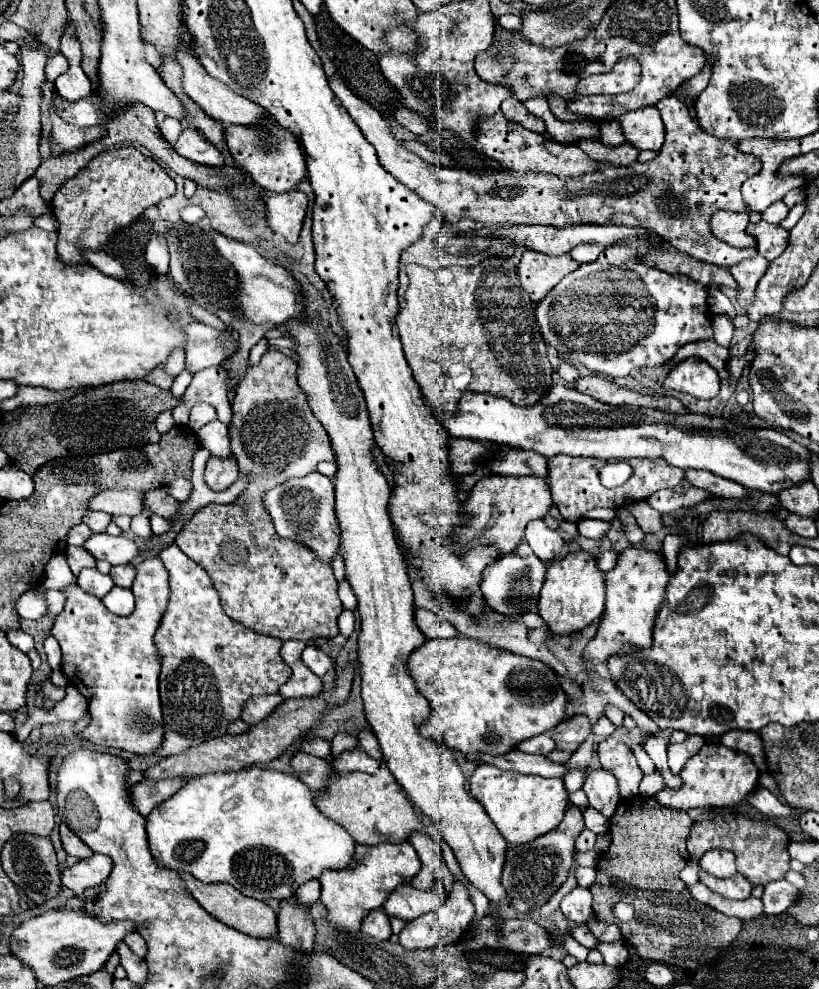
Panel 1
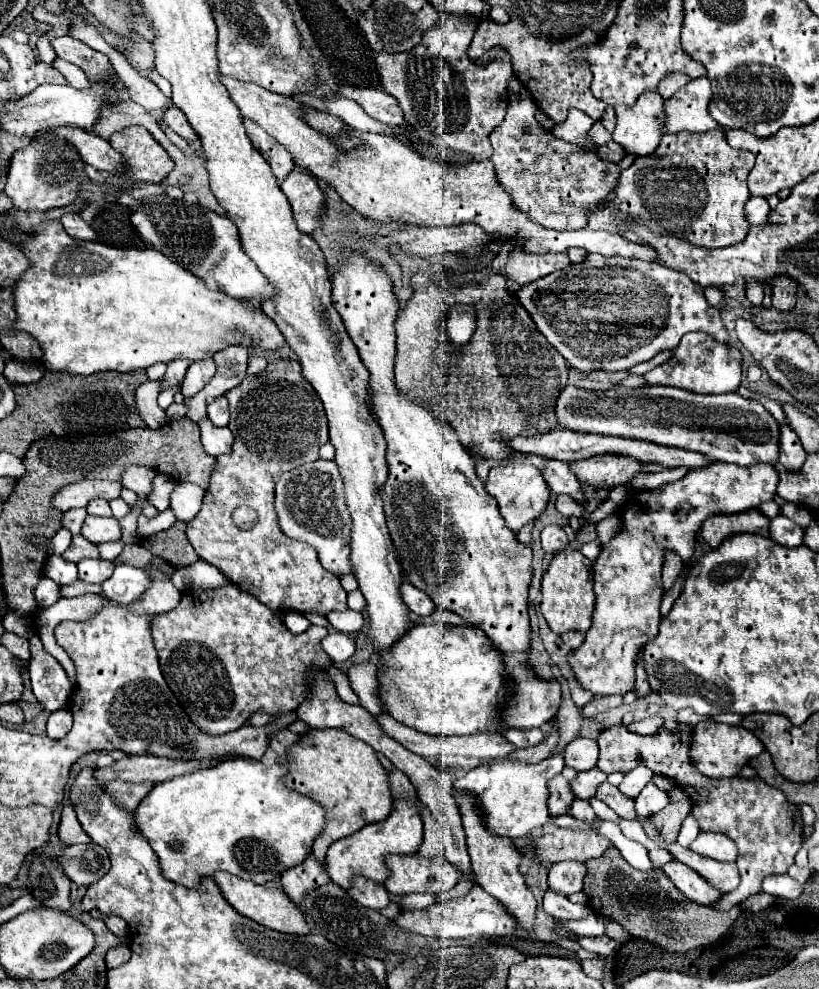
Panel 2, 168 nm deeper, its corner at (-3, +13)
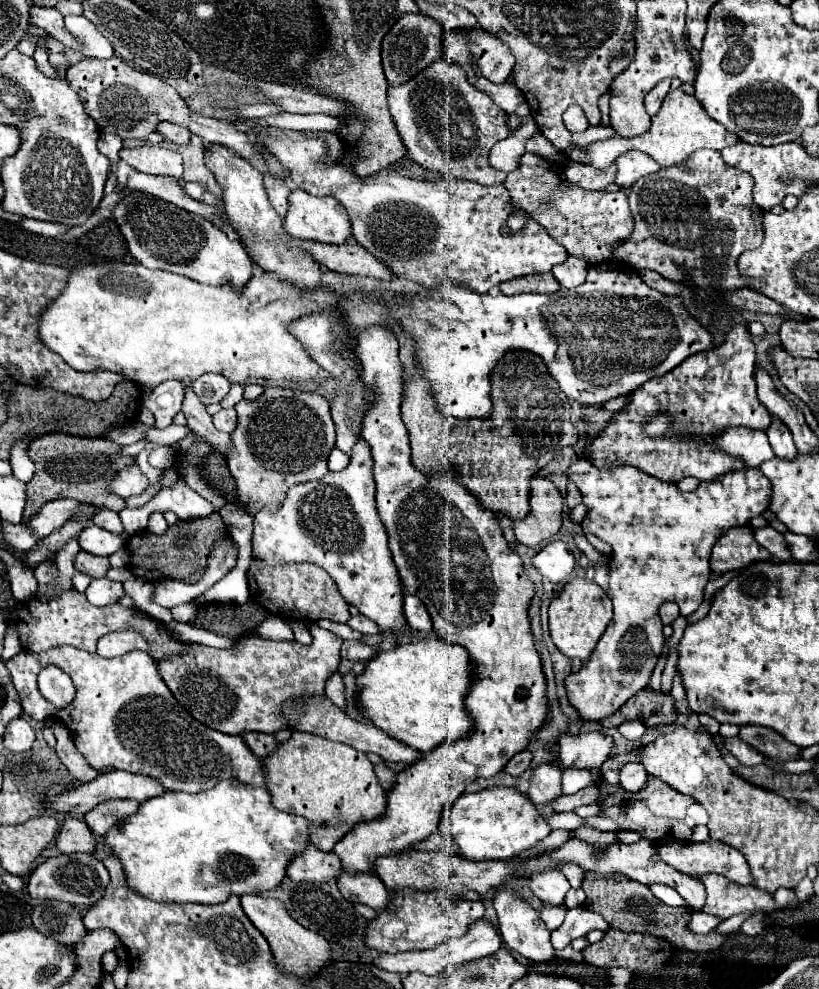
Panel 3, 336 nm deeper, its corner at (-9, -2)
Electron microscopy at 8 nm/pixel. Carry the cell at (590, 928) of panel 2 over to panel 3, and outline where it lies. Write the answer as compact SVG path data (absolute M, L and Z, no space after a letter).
M543 904L539 916L541 916L541 920L545 922L545 926L549 930L555 930L555 928L559 928L559 924L563 923L566 912L567 908L565 906L559 907L552 906L551 904Z

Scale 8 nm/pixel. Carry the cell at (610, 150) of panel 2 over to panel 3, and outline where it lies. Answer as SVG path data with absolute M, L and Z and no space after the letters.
M569 164L569 168L565 170L565 178L571 184L577 184L585 190L603 190L607 184L613 182L617 172L617 166L609 166L605 170L597 170L589 164Z

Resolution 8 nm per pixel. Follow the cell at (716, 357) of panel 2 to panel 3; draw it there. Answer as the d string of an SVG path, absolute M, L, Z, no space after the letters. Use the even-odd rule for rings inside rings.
M745 324L733 326L723 346L699 352L681 362L673 372L651 378L637 388L629 402L615 414L603 430L587 444L589 460L595 466L635 466L659 480L679 482L687 476L697 480L715 480L723 472L745 470L745 464L737 456L713 448L709 440L715 440L727 426L747 426L753 430L767 430L771 414L757 400L755 394L755 342ZM653 412L667 412L669 420L677 424L681 440L673 442L669 436L645 436L643 426L649 424Z

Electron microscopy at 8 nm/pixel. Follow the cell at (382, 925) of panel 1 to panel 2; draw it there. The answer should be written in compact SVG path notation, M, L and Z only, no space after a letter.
M359 877L359 879L355 881L355 887L353 887L349 893L351 893L351 897L353 897L359 905L363 905L363 907L367 907L367 909L381 911L381 909L385 909L385 907L389 905L389 893L385 891L385 887L373 883L373 881L367 881L367 879L363 879L363 877Z

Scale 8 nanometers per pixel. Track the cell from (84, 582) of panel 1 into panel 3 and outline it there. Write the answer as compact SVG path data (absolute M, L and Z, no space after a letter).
M93 578L93 582L89 584L89 588L85 590L87 600L93 606L109 606L119 602L119 598L123 596L123 584L119 582L111 582L107 578Z

